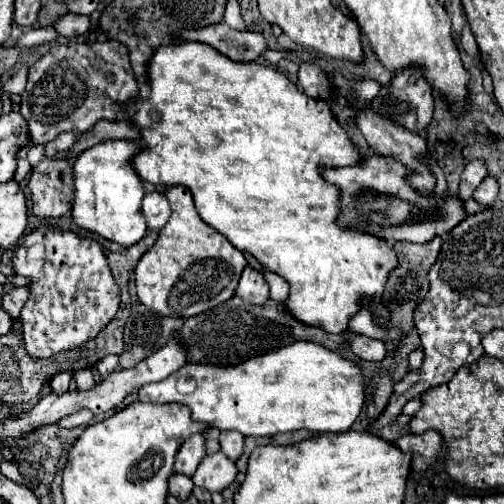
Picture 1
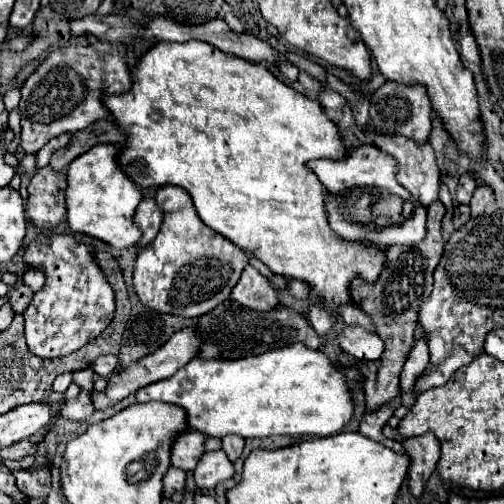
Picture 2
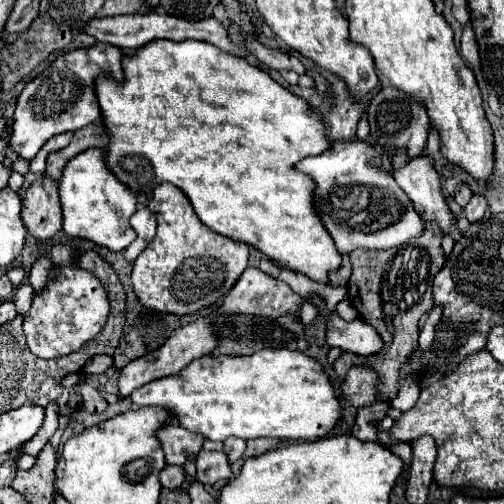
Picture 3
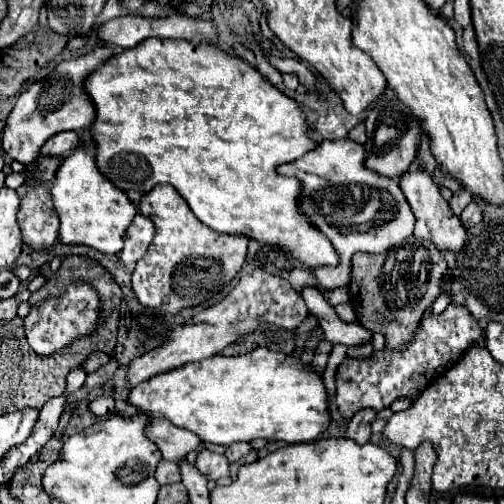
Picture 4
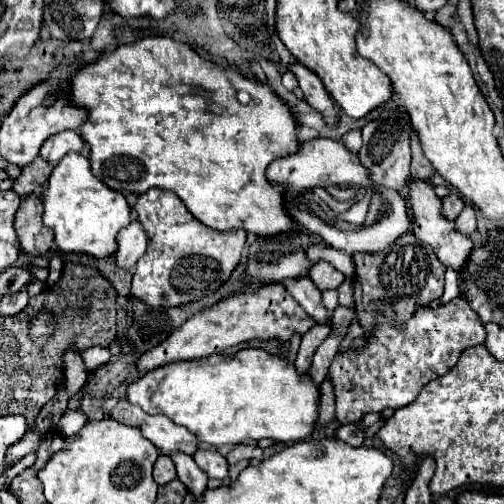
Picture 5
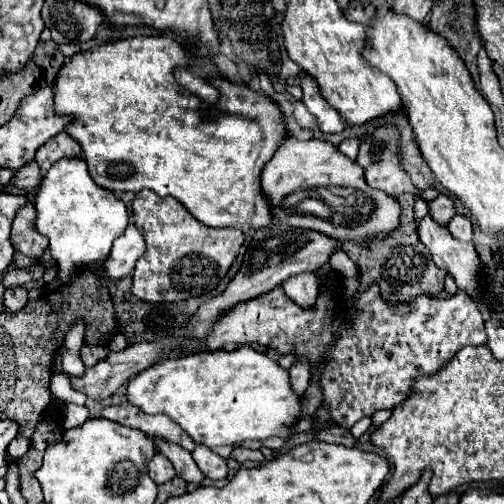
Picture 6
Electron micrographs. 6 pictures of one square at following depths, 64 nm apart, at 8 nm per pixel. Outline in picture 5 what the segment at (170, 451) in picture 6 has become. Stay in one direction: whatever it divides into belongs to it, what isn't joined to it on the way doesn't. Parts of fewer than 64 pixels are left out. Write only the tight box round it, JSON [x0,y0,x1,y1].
[170,452,208,502]

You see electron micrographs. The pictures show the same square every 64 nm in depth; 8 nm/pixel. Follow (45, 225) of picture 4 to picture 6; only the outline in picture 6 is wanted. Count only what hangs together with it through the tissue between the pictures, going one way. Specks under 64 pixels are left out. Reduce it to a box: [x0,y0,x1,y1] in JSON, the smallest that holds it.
[12,202,48,258]

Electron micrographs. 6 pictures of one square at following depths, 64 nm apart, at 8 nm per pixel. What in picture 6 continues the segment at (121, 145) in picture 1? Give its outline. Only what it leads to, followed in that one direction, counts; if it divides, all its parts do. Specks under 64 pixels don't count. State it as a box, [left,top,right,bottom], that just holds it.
[36,158,128,282]

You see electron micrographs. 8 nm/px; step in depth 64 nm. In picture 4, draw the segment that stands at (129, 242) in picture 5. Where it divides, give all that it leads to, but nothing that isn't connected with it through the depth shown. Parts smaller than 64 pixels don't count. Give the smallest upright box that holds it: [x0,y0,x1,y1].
[120,212,154,266]

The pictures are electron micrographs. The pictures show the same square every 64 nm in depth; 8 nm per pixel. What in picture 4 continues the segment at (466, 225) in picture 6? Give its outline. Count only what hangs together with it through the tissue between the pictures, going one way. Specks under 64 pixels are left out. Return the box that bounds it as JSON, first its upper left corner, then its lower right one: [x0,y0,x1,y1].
[460,200,482,228]

